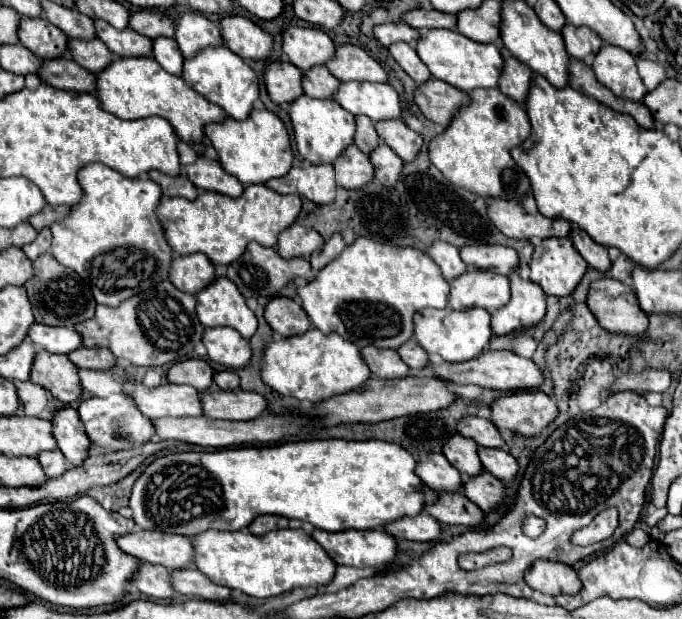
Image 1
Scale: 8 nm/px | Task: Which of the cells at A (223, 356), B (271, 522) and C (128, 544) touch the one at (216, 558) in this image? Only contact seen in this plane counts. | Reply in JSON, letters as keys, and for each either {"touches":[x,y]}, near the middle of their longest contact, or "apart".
{"A":"apart","B":{"touches":[267,531]},"C":{"touches":[194,551]}}

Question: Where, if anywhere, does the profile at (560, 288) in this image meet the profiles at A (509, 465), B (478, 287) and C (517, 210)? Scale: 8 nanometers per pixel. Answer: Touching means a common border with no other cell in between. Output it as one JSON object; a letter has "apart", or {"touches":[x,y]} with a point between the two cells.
{"A":"apart","B":"apart","C":{"touches":[556,237]}}

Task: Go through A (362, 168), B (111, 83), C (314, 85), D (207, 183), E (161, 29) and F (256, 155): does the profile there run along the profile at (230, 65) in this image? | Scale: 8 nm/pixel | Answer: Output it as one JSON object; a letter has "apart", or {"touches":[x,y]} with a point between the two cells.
{"A":"apart","B":{"touches":[204,97]},"C":"apart","D":"apart","E":"apart","F":{"touches":[239,119]}}

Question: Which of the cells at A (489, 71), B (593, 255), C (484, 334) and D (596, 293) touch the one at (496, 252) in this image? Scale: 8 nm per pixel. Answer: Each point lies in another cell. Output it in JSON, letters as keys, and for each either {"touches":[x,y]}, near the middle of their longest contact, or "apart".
{"A":"apart","B":"apart","C":"apart","D":"apart"}

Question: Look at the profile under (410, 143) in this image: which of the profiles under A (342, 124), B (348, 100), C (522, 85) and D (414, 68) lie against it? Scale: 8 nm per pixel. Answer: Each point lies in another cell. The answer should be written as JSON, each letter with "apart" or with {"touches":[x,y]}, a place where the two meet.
{"A":"apart","B":{"touches":[388,119]},"C":"apart","D":"apart"}

